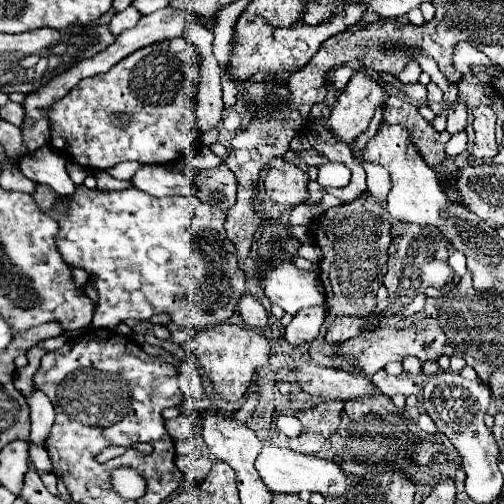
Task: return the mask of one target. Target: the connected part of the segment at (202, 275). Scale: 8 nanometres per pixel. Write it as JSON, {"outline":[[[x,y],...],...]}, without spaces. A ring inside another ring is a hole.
{"outline":[[[35,183],[35,191],[31,193],[37,209],[51,217],[53,221],[57,221],[59,231],[55,235],[55,245],[59,249],[59,253],[63,255],[63,261],[71,267],[79,267],[85,269],[89,275],[91,285],[97,289],[99,293],[99,305],[93,311],[93,327],[97,329],[115,329],[119,323],[123,321],[149,321],[153,315],[159,313],[167,313],[171,317],[171,321],[177,327],[189,327],[189,329],[205,329],[209,325],[219,325],[225,323],[231,315],[235,315],[239,311],[239,299],[245,295],[245,273],[237,263],[237,253],[235,253],[235,245],[229,241],[227,233],[225,233],[225,211],[203,203],[199,197],[153,197],[149,193],[139,191],[137,187],[129,187],[129,189],[121,189],[121,191],[101,191],[101,189],[87,189],[85,185],[77,185],[75,193],[69,197],[71,201],[67,203],[67,213],[59,215],[55,213],[55,201],[61,199],[61,195],[57,195],[51,187]]]}

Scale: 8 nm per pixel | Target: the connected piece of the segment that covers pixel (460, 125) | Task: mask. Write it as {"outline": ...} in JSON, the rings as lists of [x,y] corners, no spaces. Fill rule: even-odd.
{"outline":[[[457,101],[447,109],[447,133],[455,135],[455,133],[463,131],[465,125],[467,125],[467,111],[465,111],[463,103]]]}

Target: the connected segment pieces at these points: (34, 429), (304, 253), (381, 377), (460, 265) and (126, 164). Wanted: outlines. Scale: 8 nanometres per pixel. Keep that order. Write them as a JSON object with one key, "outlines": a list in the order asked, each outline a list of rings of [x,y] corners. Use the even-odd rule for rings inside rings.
{"outlines":[[[[37,387],[31,395],[25,395],[25,399],[31,409],[31,443],[45,443],[53,423],[53,403]]],[[[309,243],[309,244],[304,244],[299,248],[298,255],[308,259],[309,261],[313,263],[319,263],[321,260],[321,253],[320,253],[320,248],[318,246],[313,246],[317,245],[314,243]]],[[[383,369],[377,371],[371,379],[375,383],[375,387],[379,387],[379,391],[387,397],[395,397],[395,395],[417,395],[419,393],[419,385],[411,379],[411,377],[389,377]]],[[[453,249],[453,251],[449,253],[449,259],[447,259],[447,263],[449,263],[449,267],[455,271],[455,275],[457,275],[461,269],[463,269],[463,275],[465,275],[467,272],[466,257],[463,255],[463,253],[461,253],[461,251],[455,251],[455,249]]],[[[123,161],[123,163],[117,163],[117,165],[109,167],[109,169],[105,169],[105,171],[111,177],[115,177],[115,179],[131,179],[135,175],[135,171],[137,171],[139,165],[141,163],[137,163],[137,161]]]]}

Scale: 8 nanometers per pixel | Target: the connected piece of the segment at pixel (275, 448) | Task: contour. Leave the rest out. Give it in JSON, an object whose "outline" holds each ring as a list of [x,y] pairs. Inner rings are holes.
{"outline":[[[263,441],[261,453],[255,459],[255,469],[261,477],[261,481],[265,483],[265,487],[275,493],[301,493],[301,491],[313,493],[313,491],[317,491],[323,497],[339,497],[339,495],[343,495],[343,491],[347,487],[353,487],[355,483],[359,483],[359,477],[343,475],[339,465],[329,459],[321,459],[315,455],[303,455],[289,447],[275,445],[273,441]]]}

